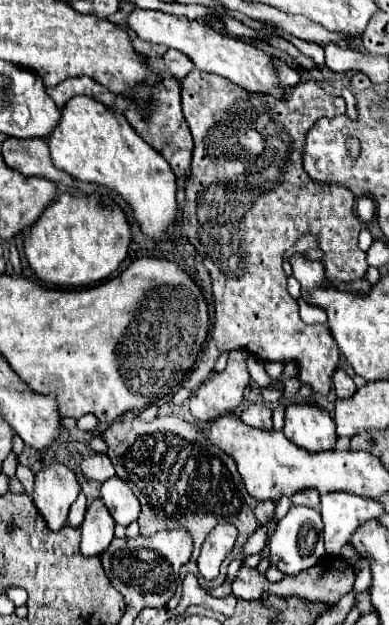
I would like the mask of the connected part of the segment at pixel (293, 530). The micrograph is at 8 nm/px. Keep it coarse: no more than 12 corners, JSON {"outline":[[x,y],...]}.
{"outline":[[292,506],[270,536],[270,562],[298,576],[324,556],[322,520]]}

